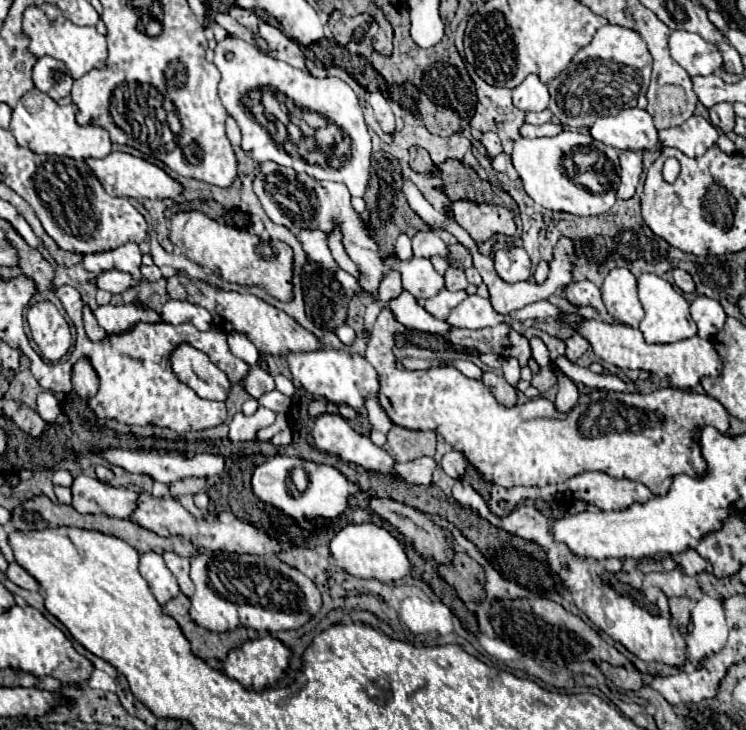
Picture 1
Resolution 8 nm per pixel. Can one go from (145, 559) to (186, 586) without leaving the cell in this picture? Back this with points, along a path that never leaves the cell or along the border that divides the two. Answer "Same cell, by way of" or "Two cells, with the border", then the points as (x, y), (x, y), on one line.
Two cells, with the border (163, 554), (167, 567), (171, 570), (171, 573), (173, 573), (173, 575), (175, 575), (175, 577), (177, 578), (181, 594)

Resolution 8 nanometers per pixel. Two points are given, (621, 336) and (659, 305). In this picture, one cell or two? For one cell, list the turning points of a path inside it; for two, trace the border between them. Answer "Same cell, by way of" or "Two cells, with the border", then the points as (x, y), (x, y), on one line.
Two cells, with the border (639, 328), (639, 331), (641, 331), (647, 343), (657, 345), (676, 343), (677, 341), (682, 341), (683, 339), (690, 339), (691, 337), (697, 336)

